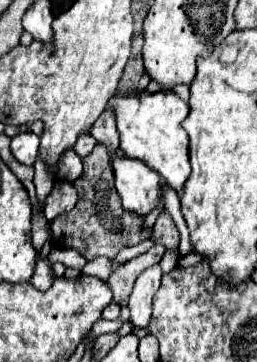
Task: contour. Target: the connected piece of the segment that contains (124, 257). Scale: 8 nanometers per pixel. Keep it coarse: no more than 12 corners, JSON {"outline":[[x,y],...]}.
{"outline":[[147,239],[131,247],[125,247],[114,258],[126,262],[147,252],[155,245]]}

